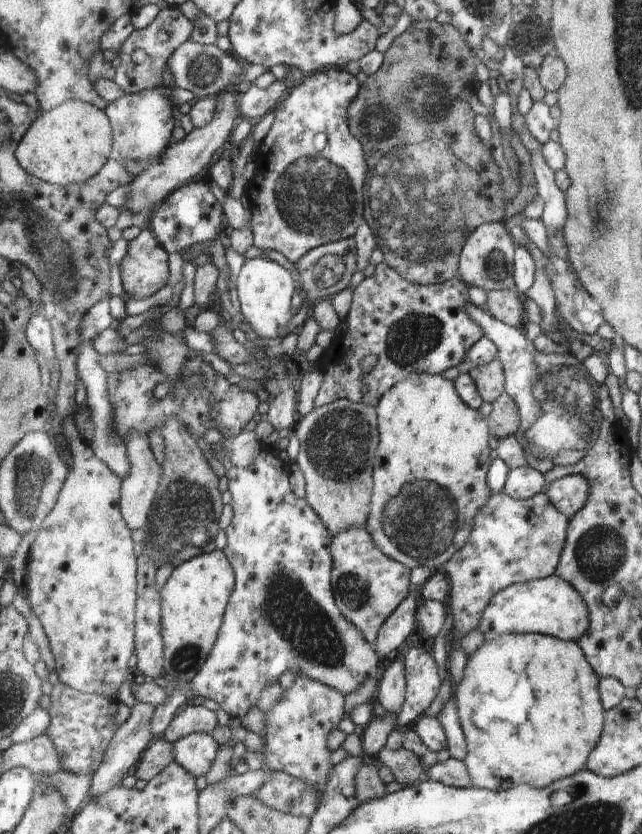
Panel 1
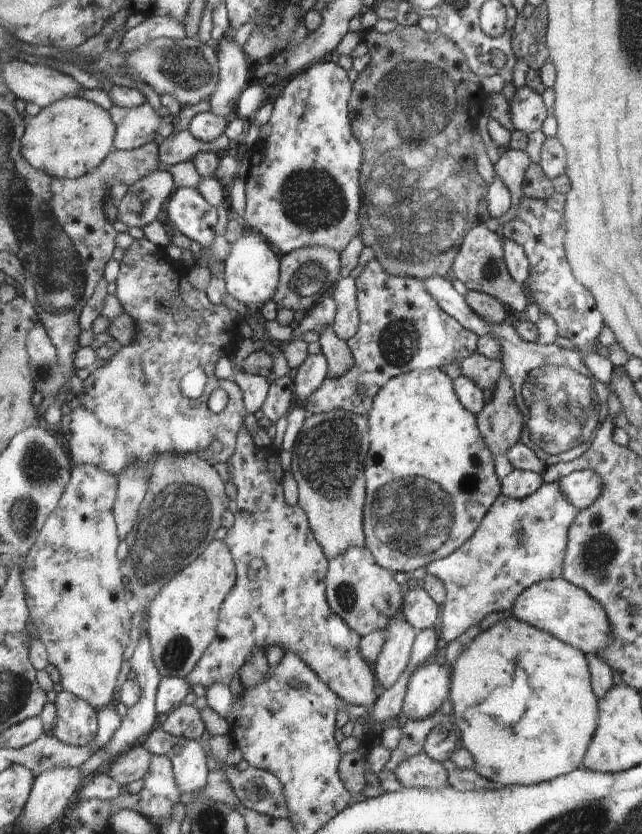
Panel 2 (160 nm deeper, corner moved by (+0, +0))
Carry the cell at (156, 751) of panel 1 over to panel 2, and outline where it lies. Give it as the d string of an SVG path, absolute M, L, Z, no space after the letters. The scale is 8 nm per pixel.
M145 745L136 746L122 754L114 764L107 767L106 773L118 781L123 786L128 786L132 782L145 779L151 772L154 752L148 750Z

